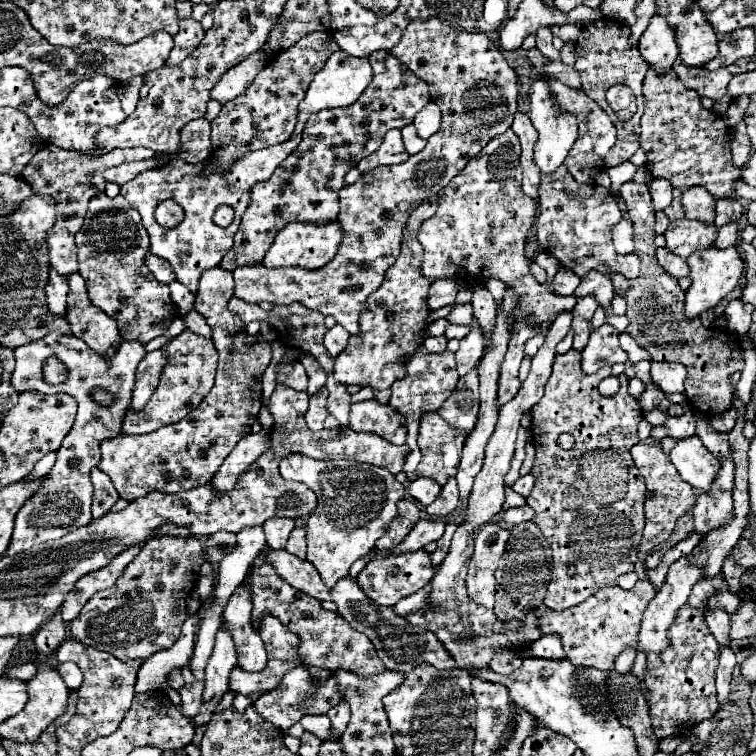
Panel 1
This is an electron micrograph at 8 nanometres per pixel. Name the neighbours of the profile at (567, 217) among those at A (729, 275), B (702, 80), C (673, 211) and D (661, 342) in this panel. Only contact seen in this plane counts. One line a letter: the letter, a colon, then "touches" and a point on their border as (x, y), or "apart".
A: apart
B: apart
C: apart
D: touches (640, 266)

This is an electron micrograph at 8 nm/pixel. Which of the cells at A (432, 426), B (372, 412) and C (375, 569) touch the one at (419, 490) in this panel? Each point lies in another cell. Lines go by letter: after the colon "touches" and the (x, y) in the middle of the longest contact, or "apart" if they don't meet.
A: touches (431, 479)
B: apart
C: apart

